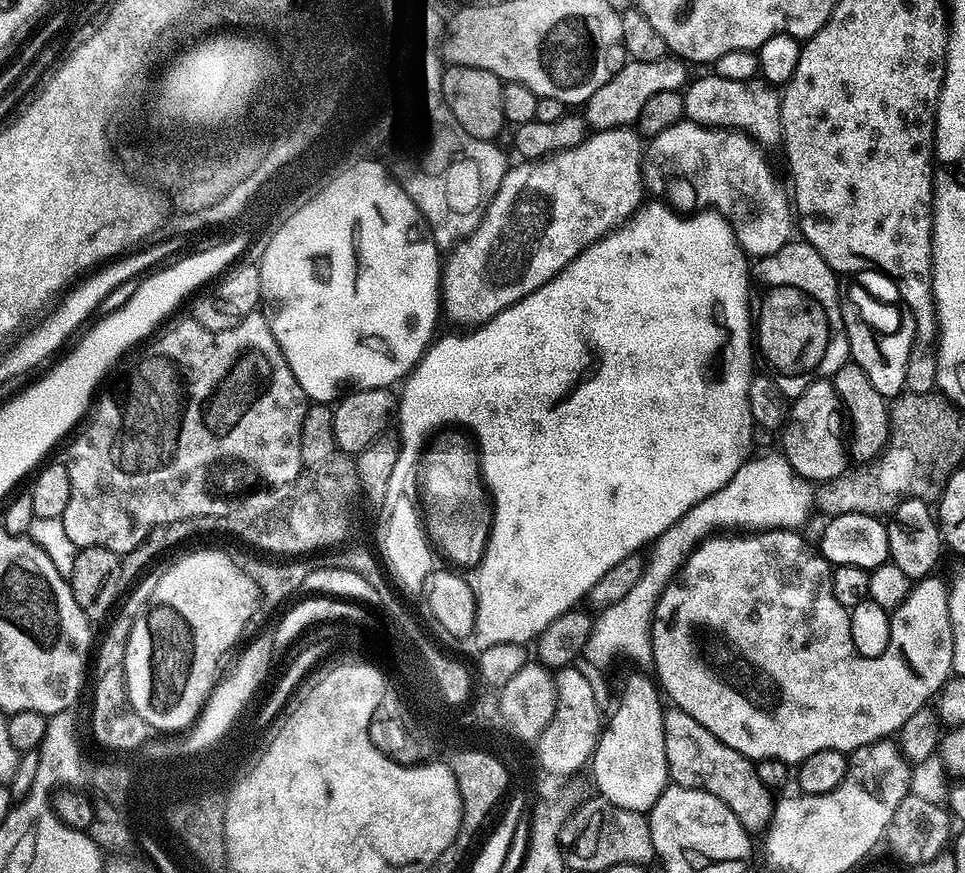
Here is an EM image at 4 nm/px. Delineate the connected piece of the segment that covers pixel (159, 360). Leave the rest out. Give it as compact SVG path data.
M263 311L251 312L249 316L242 318L242 322L238 322L238 326L230 326L230 330L211 332L202 327L197 320L185 318L178 321L168 332L163 332L161 331L155 339L145 343L139 350L133 350L121 359L107 377L106 383L97 391L82 427L71 437L72 445L68 448L66 458L70 498L62 519L66 526L66 534L70 537L70 542L74 542L77 550L105 548L111 552L129 552L134 550L134 546L138 546L138 542L142 542L142 538L146 538L146 534L150 534L150 530L158 526L178 522L193 513L228 512L232 496L236 496L236 492L240 492L244 484L260 484L260 480L264 480L264 484L284 484L284 480L298 478L300 469L303 468L302 424L310 401L302 386L298 386L298 378L294 378L294 370L290 370Z

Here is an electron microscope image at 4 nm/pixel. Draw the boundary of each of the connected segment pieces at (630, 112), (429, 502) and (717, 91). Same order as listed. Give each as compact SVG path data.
M671 54L663 56L658 62L638 62L629 59L602 86L602 90L594 90L594 94L583 105L583 113L587 120L587 125L594 130L605 128L626 128L635 125L642 114L642 106L653 94L662 94L662 90L680 90L689 83L689 65L683 59Z
M460 430L453 432L456 432L453 436L441 435L421 455L418 465L418 508L432 548L441 548L450 559L460 564L476 566L484 556L488 538L492 535L494 505L484 482L480 453L473 437Z
M715 74L700 76L683 89L684 114L696 124L717 128L738 128L752 135L763 145L769 146L781 139L780 97L773 85L760 78L746 81L731 81Z

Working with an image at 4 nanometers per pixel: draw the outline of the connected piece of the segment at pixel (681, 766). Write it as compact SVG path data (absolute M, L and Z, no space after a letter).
M675 706L669 707L664 713L664 741L671 783L687 788L701 788L704 792L714 794L714 798L726 802L726 806L734 810L734 818L742 822L749 834L759 833L771 820L773 793L762 786L762 782L758 782L755 763L747 756L718 742L718 738L714 738L706 726L698 726L690 714Z

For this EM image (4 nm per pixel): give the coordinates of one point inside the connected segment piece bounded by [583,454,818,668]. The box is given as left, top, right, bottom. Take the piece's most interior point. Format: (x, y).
(765, 493)

